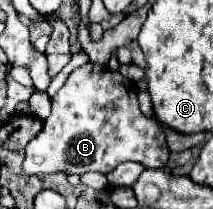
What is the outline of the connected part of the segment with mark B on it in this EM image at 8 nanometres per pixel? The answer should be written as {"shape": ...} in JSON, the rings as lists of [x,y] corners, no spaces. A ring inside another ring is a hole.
{"shape":[[[87,63],[79,69],[75,69],[67,83],[57,91],[53,97],[53,113],[43,123],[43,129],[37,137],[33,137],[25,149],[25,163],[23,169],[29,175],[37,173],[77,173],[83,175],[87,171],[97,173],[109,173],[117,165],[125,161],[137,161],[145,165],[147,169],[165,167],[169,159],[169,149],[165,143],[165,131],[153,117],[145,117],[137,103],[137,89],[135,83],[123,77],[119,71],[93,67],[93,63]]]}

